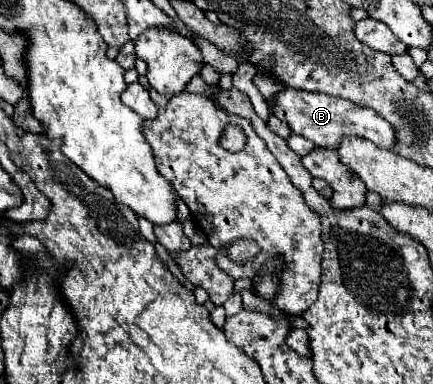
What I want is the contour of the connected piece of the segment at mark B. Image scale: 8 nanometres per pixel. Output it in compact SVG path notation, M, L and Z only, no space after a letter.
M284 88L278 96L274 96L274 114L280 120L286 120L294 134L300 134L308 140L312 140L320 148L332 148L336 150L346 136L354 138L366 138L374 142L378 148L392 150L396 142L396 130L388 126L388 122L374 110L356 106L354 102L348 102L344 98L320 94L320 92L306 92L296 88Z

